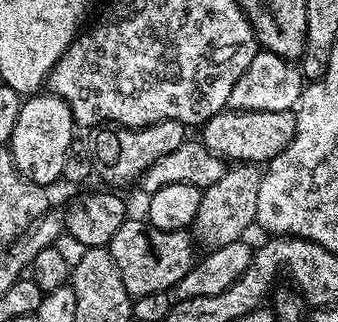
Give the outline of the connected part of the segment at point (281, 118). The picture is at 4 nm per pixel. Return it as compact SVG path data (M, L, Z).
M224 108L204 122L199 130L199 140L214 156L223 157L228 163L267 163L290 143L296 130L296 114L286 111L246 111Z

